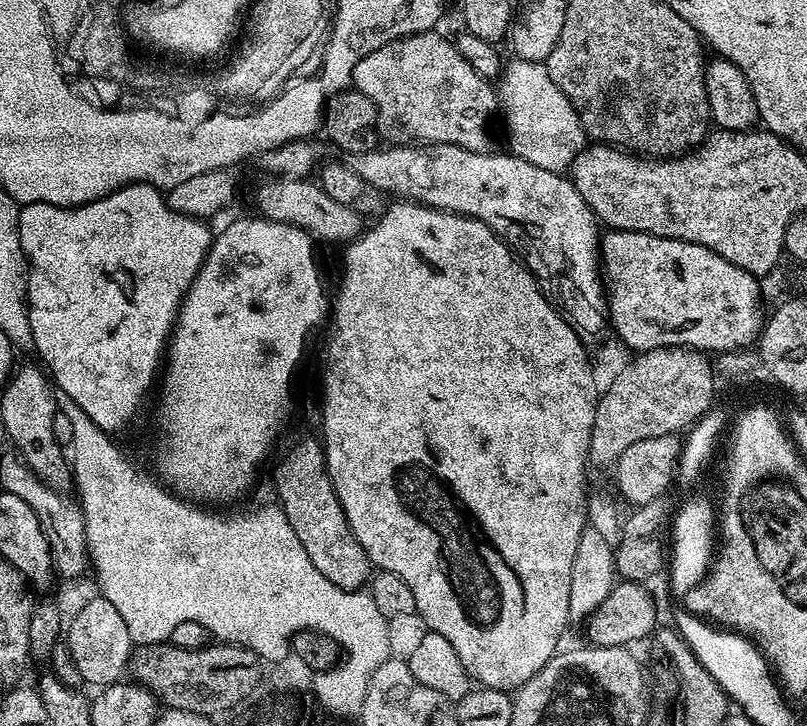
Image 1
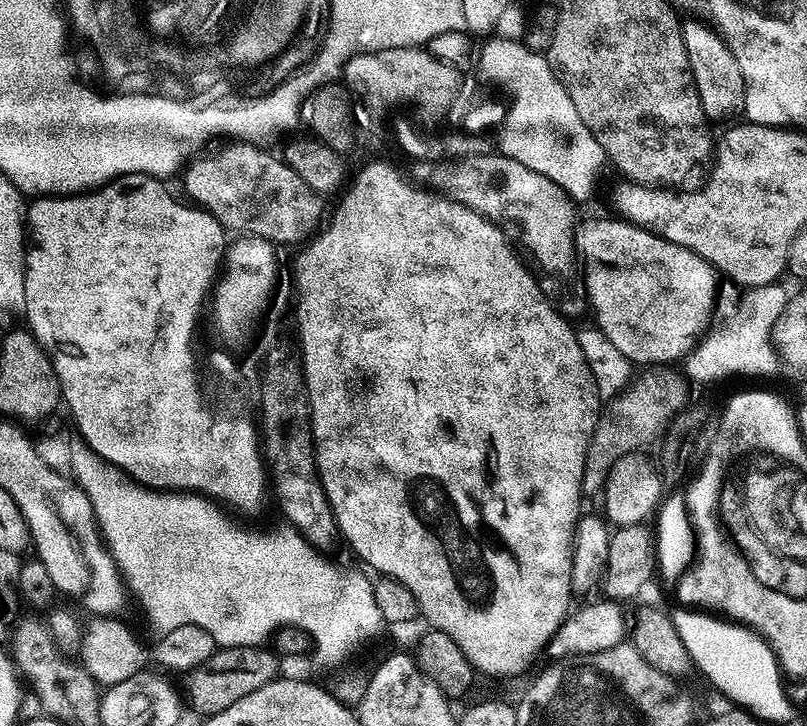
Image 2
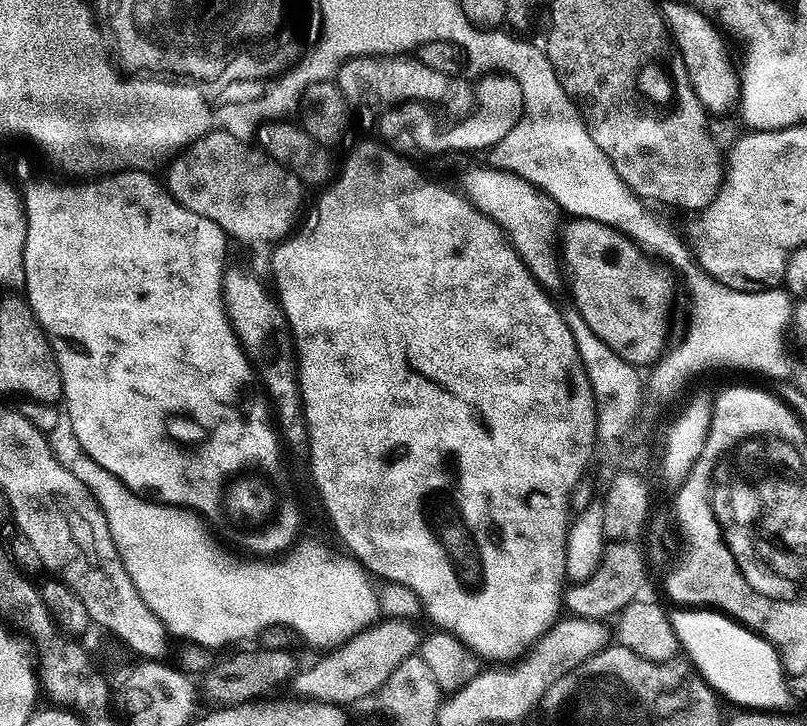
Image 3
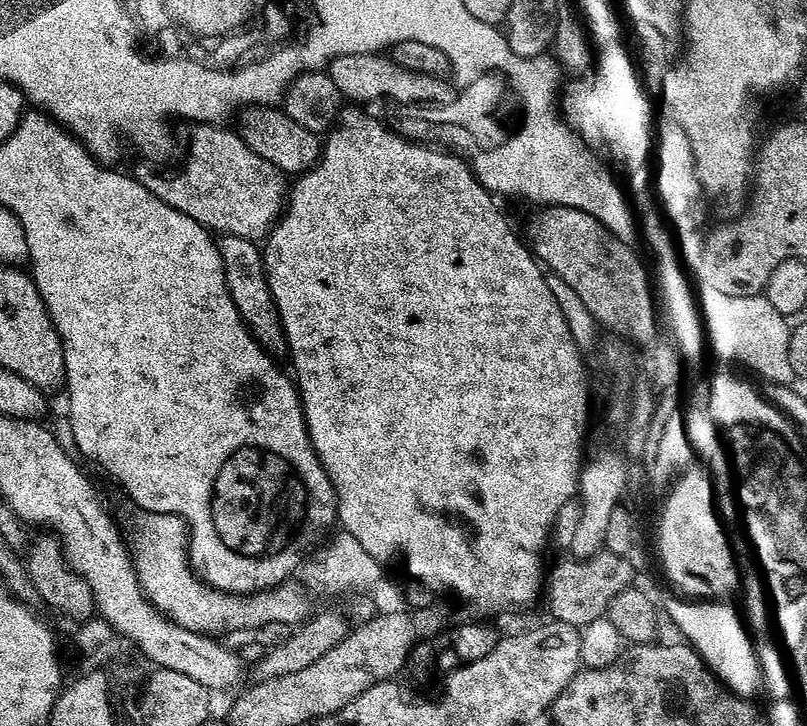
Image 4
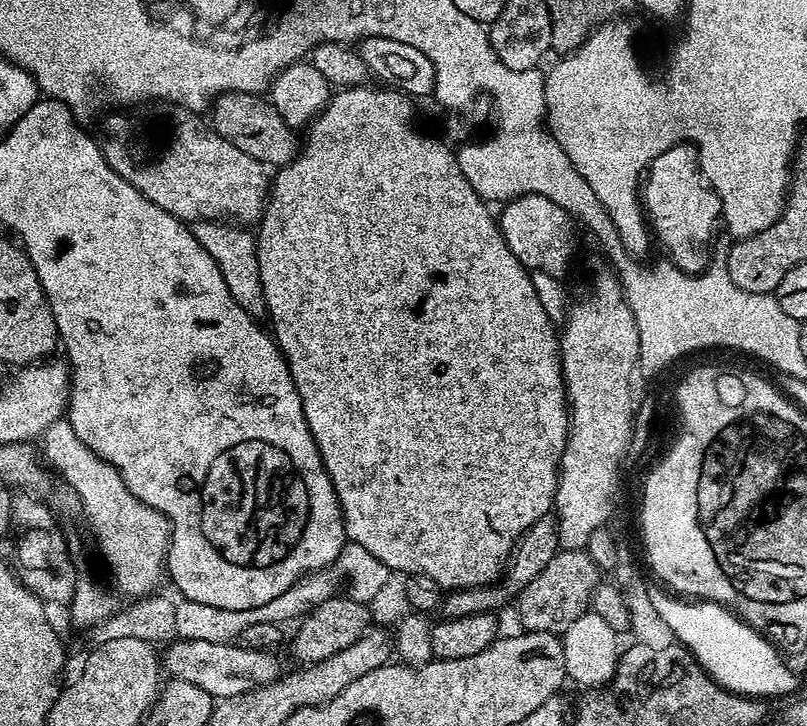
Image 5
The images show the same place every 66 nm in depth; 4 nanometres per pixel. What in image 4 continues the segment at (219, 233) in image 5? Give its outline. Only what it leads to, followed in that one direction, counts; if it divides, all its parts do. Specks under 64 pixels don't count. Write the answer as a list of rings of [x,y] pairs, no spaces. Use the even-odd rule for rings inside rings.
[[[221,235],[218,240],[222,266],[224,267],[224,285],[232,296],[238,314],[244,324],[252,332],[252,337],[263,346],[269,354],[283,353],[286,348],[284,327],[280,321],[278,310],[274,306],[274,298],[270,294],[268,279],[264,273],[264,257],[257,241]]]

